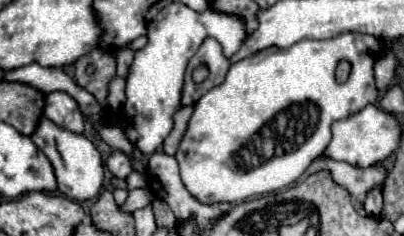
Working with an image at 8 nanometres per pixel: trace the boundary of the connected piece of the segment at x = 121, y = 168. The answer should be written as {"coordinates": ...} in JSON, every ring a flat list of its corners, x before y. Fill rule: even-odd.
{"coordinates":[[113,151,111,155,109,155,109,159,107,159,107,169,115,175,115,177,121,177,121,179,125,179,129,173,131,173,131,163,129,163,129,159,127,159,127,155,125,153,121,153,121,151]]}

